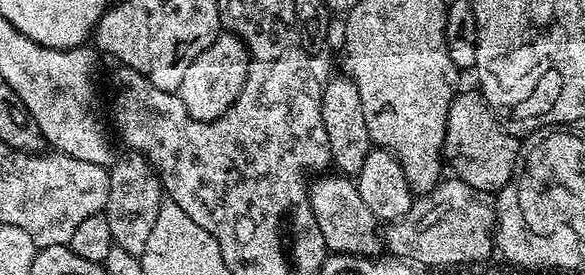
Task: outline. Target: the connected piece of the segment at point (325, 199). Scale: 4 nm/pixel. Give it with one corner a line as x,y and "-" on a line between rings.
322,175
319,181
311,180
308,185
310,213
316,219
326,240
326,248
331,254
352,253
359,257
379,256
383,252
384,241
380,236
380,222
368,211
364,199
360,199
357,184
349,176

